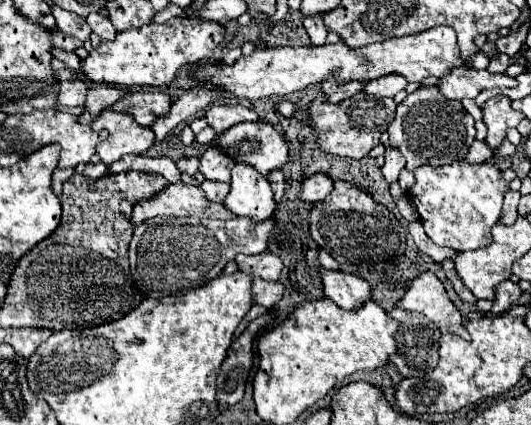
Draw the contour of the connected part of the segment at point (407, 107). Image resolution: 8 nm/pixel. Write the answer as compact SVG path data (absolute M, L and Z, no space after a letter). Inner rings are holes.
M426 85L410 93L398 105L396 117L388 127L388 143L406 157L406 169L414 171L422 165L446 165L466 159L470 145L474 143L474 133L474 119L466 113L462 103L446 99L436 85Z

